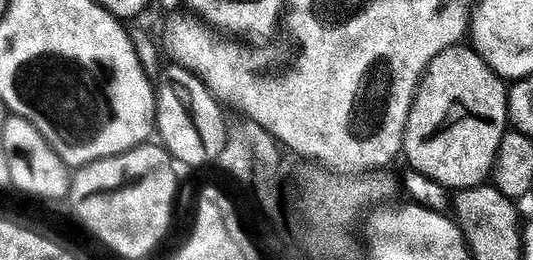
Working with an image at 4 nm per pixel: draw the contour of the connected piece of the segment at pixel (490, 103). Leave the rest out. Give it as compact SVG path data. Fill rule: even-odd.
M472 45L452 46L431 60L417 85L417 95L405 129L403 158L410 162L408 165L412 169L438 182L449 192L471 190L490 181L497 164L499 144L503 144L503 136L509 129L509 86L506 79L500 78Z

